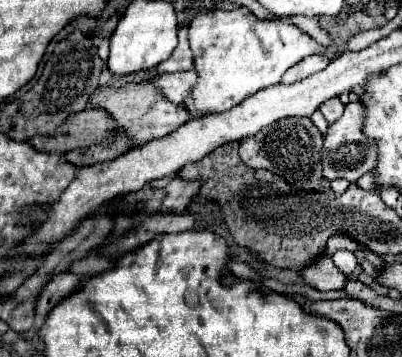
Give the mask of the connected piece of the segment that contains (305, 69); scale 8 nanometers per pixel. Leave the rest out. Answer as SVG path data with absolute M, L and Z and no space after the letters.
M318 54L318 56L308 56L308 58L304 58L302 62L294 64L292 68L288 68L288 70L284 72L284 76L282 76L280 82L284 82L284 84L300 82L300 80L312 76L314 72L320 72L322 68L326 68L328 62L330 62L330 60L328 60L326 56L320 56L320 54Z

